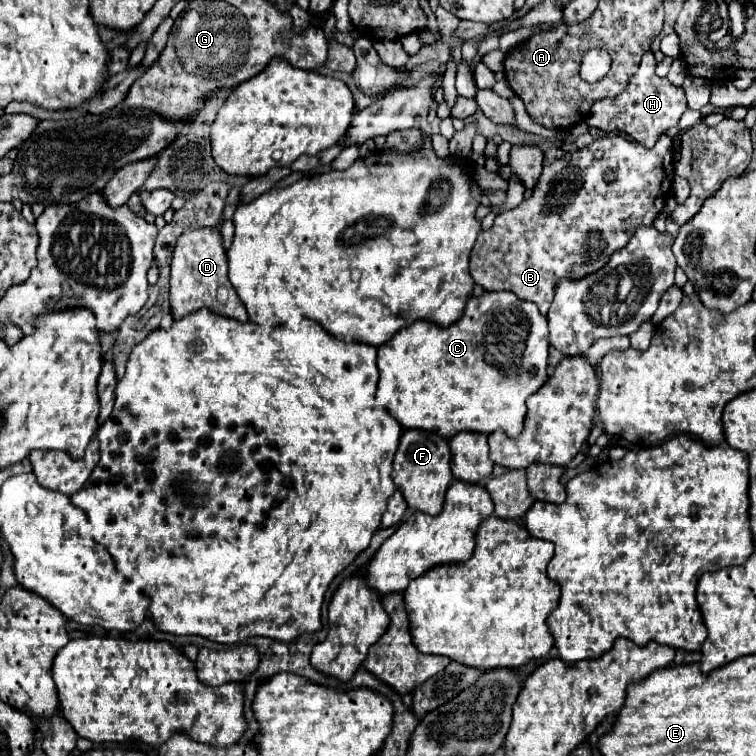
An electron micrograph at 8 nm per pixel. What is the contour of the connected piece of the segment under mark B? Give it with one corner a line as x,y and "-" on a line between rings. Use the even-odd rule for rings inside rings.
618,133
598,137
574,153
562,147
550,147
544,153
544,171
532,197
510,211
498,213
494,225
478,235
470,255
472,279
486,291
512,291
520,299
536,303
540,313
548,315
554,287
560,279
582,279
596,273
610,261
614,251
628,243
638,225
652,225
672,189
672,167
672,139
666,133
660,135
652,149
636,145
-
608,173
614,173
614,181
606,179

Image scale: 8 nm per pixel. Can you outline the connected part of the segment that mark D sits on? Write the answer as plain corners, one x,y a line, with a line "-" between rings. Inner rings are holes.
202,227
202,229
188,229
176,241
172,253
172,277
170,277
170,309
174,319
180,319
192,311
208,307
210,311
232,317
238,321
246,321
246,307
238,299
230,279
228,279
228,255
222,243
222,233
218,227
-
226,287
226,303
218,301
218,289

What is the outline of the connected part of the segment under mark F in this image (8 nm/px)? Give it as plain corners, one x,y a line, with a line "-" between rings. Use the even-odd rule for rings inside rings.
406,429
400,437
400,447
394,457
394,473
392,479
406,503
414,511
424,511
428,515
438,515
444,503
446,489
450,481
454,481
450,471
450,447
448,441
432,431

